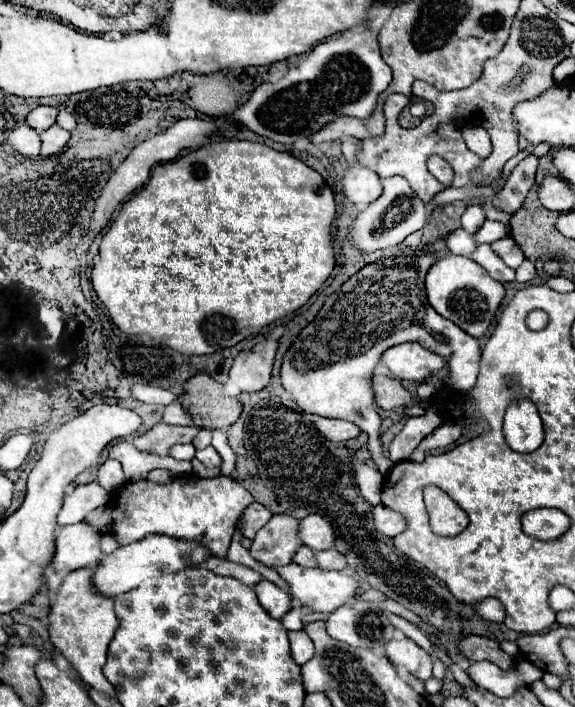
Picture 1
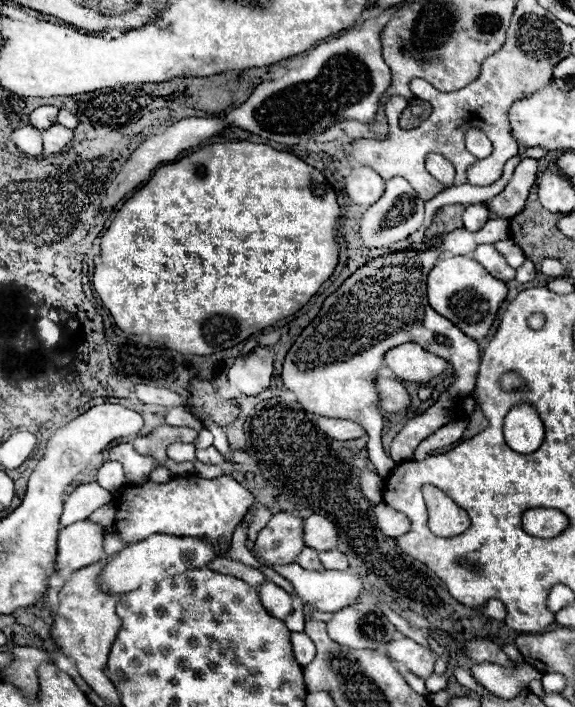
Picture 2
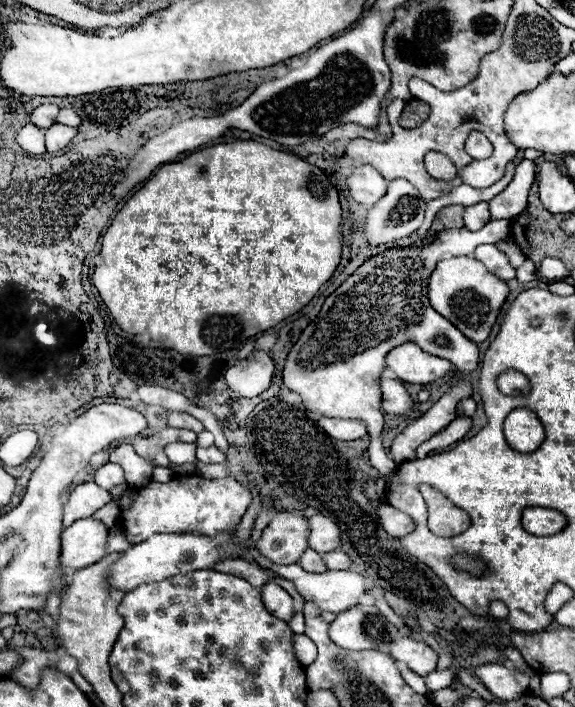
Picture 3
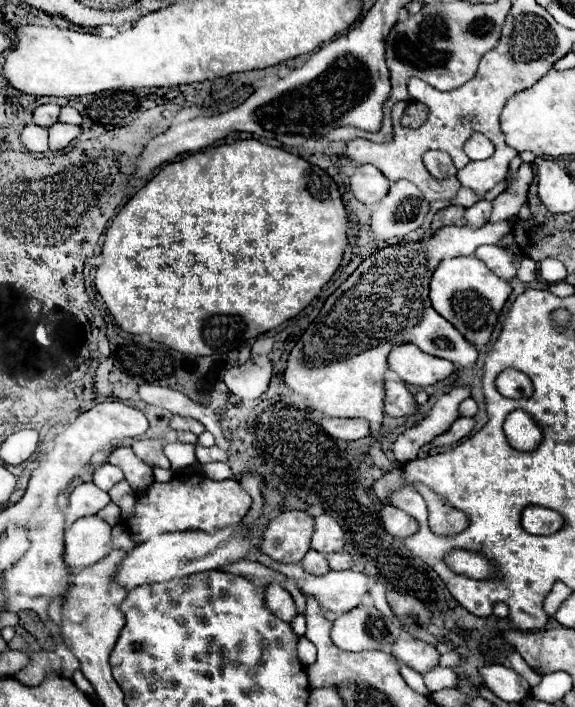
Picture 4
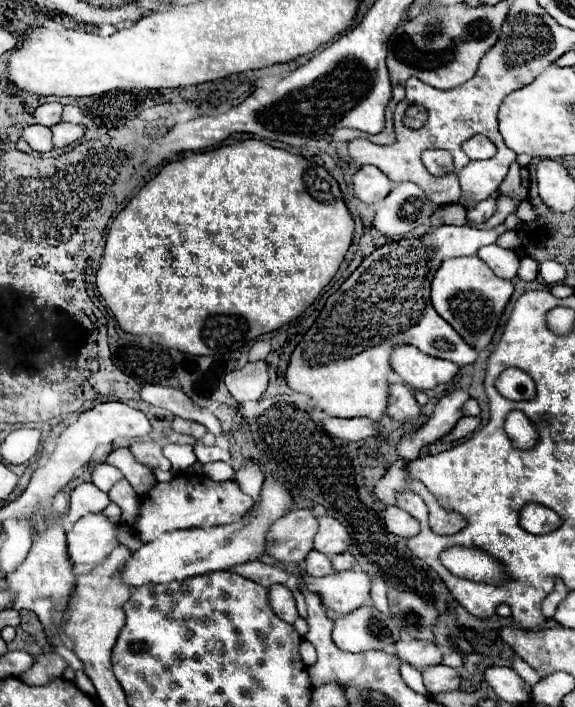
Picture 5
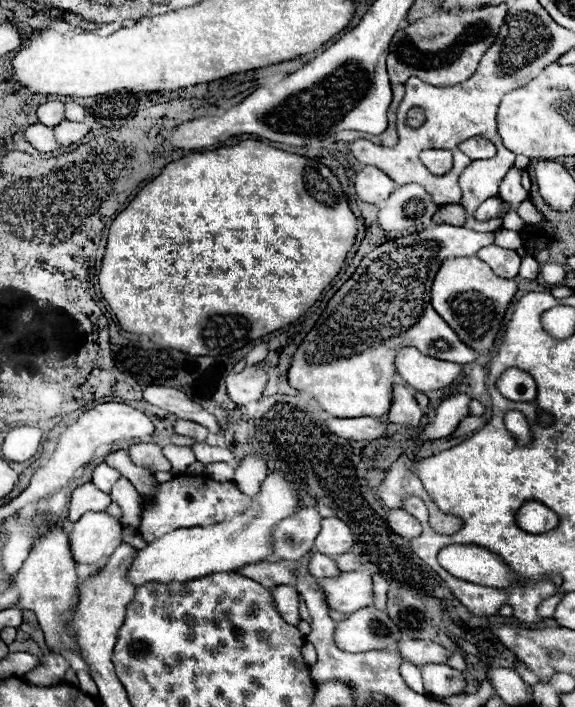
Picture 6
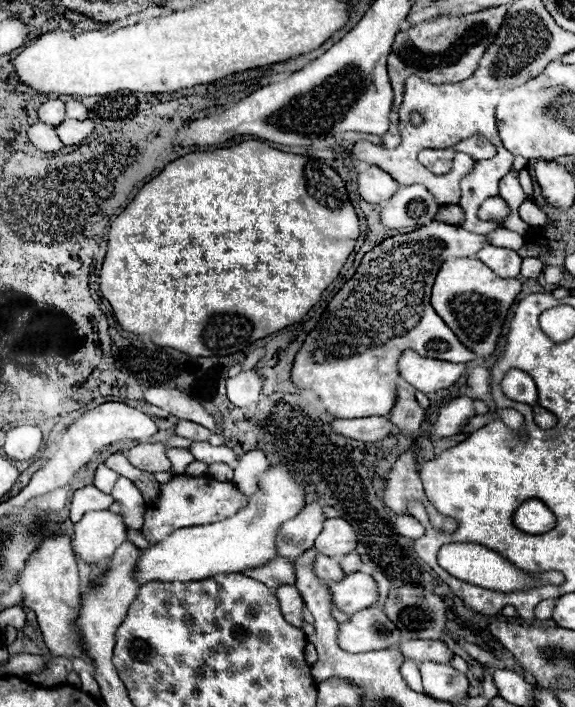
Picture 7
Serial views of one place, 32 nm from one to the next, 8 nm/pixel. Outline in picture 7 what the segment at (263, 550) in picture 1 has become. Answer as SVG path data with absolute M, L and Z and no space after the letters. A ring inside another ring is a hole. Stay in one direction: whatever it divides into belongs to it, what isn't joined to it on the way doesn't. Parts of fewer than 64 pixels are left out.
M314 502L308 504L294 520L282 524L278 536L278 556L294 560L308 548L312 548L316 536L322 532L324 520L328 520L324 506L320 502Z

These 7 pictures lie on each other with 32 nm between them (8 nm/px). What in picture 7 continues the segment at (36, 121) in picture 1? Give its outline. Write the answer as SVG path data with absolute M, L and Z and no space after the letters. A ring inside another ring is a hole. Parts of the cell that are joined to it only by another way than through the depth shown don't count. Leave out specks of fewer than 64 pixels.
M48 100L48 102L44 102L44 104L40 106L38 116L40 116L40 122L58 126L58 124L64 122L64 118L66 118L66 106L64 106L62 100Z

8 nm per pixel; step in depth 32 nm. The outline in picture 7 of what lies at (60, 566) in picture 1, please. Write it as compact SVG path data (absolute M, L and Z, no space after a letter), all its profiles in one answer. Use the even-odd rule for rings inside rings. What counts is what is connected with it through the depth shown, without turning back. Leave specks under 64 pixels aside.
M110 510L86 512L84 518L76 522L72 536L76 554L88 564L110 558L124 540L126 540L124 518L122 514L114 514Z

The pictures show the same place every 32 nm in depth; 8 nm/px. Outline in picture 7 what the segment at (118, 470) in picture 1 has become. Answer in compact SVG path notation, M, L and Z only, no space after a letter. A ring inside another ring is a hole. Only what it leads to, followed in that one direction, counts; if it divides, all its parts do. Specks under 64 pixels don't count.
M104 464L96 468L94 486L96 486L98 490L102 490L104 494L112 494L112 488L114 488L116 480L118 480L118 474L116 474L116 472L112 472L110 468L106 468Z

